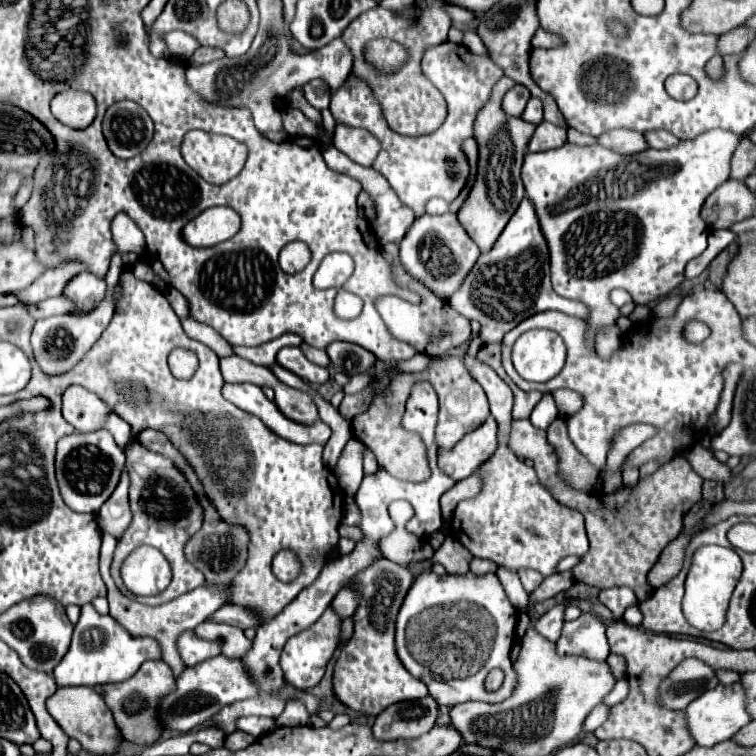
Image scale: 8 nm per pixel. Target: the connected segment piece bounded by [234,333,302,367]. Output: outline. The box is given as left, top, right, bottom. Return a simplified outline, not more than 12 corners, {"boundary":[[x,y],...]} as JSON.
{"boundary":[[286,333],[258,347],[234,347],[234,353],[270,367],[286,345],[300,345],[296,333]]}

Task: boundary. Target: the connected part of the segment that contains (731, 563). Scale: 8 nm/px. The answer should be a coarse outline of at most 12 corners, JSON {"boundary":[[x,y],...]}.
{"boundary":[[702,545],[682,609],[702,631],[720,629],[742,573],[732,547]]}

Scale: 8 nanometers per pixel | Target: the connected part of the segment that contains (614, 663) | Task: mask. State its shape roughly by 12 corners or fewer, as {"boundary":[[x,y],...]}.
{"boundary":[[614,653],[606,661],[616,679],[626,677],[626,661]]}

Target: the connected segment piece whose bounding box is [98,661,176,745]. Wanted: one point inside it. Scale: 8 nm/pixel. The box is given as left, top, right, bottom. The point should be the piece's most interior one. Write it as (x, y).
(133, 702)

